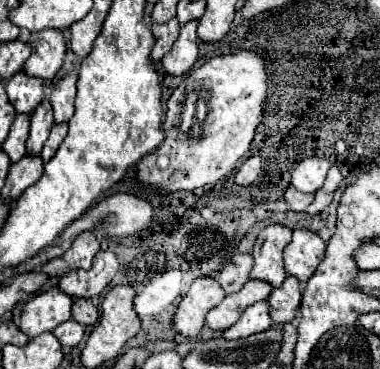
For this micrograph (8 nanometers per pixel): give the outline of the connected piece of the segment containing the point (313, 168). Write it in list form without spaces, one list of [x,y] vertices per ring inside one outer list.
[[[319,157],[303,159],[291,173],[291,185],[303,193],[315,193],[323,185],[329,167],[331,165],[327,159]]]

